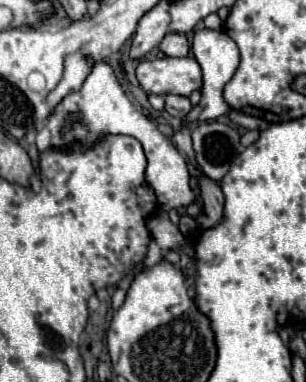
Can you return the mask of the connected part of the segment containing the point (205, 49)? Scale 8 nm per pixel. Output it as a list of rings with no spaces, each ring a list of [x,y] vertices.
[[[197,30],[193,36],[193,56],[195,60],[201,64],[203,70],[203,88],[201,88],[201,102],[199,106],[195,106],[191,110],[191,114],[195,112],[193,120],[201,120],[201,122],[209,122],[209,120],[217,120],[219,116],[225,116],[231,112],[229,104],[225,104],[223,98],[223,88],[225,84],[233,78],[233,72],[237,72],[239,66],[239,48],[237,44],[221,30]]]

